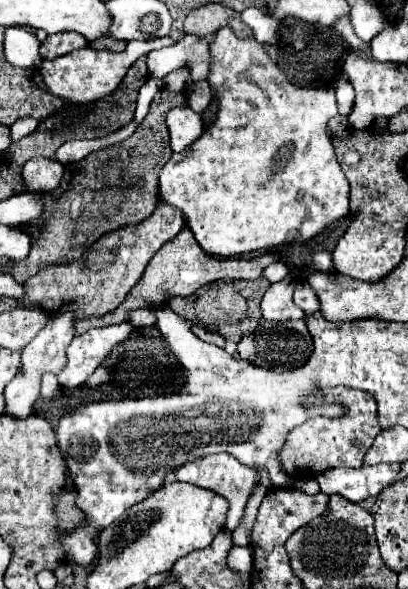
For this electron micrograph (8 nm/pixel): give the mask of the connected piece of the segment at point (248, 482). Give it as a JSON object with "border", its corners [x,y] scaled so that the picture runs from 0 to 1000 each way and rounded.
{"border":[[[532,769],[532,772],[507,772],[507,776],[488,776],[478,783],[463,783],[453,789],[444,789],[439,796],[429,796],[429,810],[439,817],[458,817],[458,820],[473,820],[473,823],[488,823],[488,827],[502,827],[502,830],[517,830],[537,840],[547,840],[566,864],[561,864],[561,881],[556,881],[556,898],[561,902],[576,902],[596,881],[596,868],[600,868],[600,857],[625,830],[625,823],[635,820],[635,803],[630,796],[620,793],[600,793],[596,786],[586,786],[571,772],[561,769]]]}

